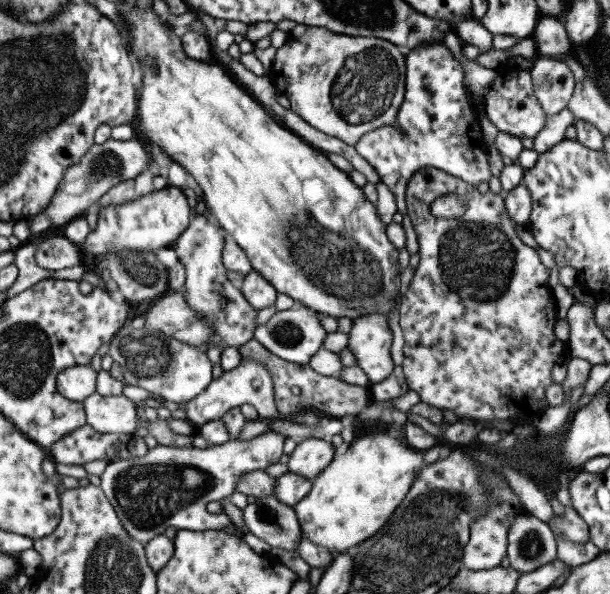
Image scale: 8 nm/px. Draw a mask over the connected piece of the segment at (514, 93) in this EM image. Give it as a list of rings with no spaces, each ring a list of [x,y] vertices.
[[[510,57],[502,61],[502,64],[494,70],[497,77],[486,86],[487,92],[482,96],[483,109],[488,121],[502,133],[508,133],[520,139],[523,137],[534,139],[536,133],[544,126],[547,116],[544,115],[538,99],[534,97],[529,72],[520,71],[518,62]]]

